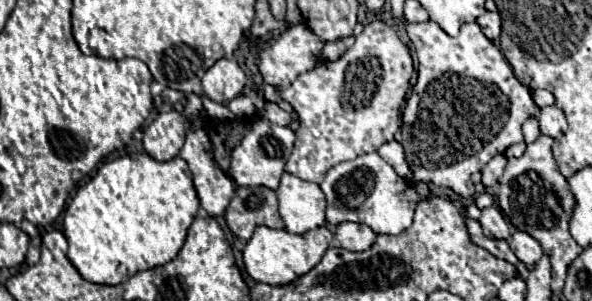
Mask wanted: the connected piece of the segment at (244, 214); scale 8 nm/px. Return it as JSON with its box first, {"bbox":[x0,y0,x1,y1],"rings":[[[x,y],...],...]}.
{"bbox":[225,186,283,240],"rings":[[[263,186],[237,188],[225,210],[225,220],[229,230],[243,240],[249,240],[257,226],[283,228],[283,220],[277,210],[277,196],[273,190]]]}

